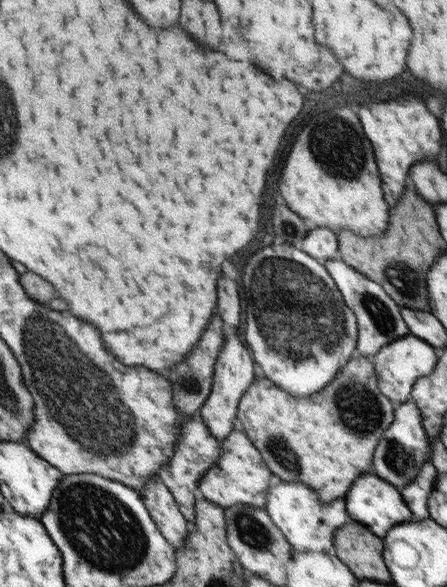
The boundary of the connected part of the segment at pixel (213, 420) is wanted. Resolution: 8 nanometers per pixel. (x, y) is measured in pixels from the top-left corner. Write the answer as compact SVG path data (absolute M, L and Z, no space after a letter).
M236 331L225 341L225 348L221 349L221 359L218 361L217 376L213 377L213 392L210 392L209 400L206 400L204 407L200 409L200 417L207 425L207 428L214 433L218 441L222 441L234 427L238 426L237 409L240 407L241 397L253 385L254 363L248 353L248 349L240 343Z

